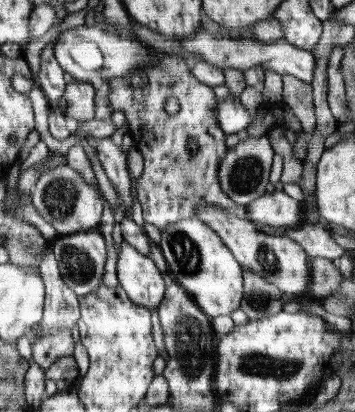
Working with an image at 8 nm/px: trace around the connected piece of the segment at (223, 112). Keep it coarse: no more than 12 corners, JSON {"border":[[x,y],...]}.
{"border":[[239,99],[218,100],[216,117],[226,135],[252,124]]}

